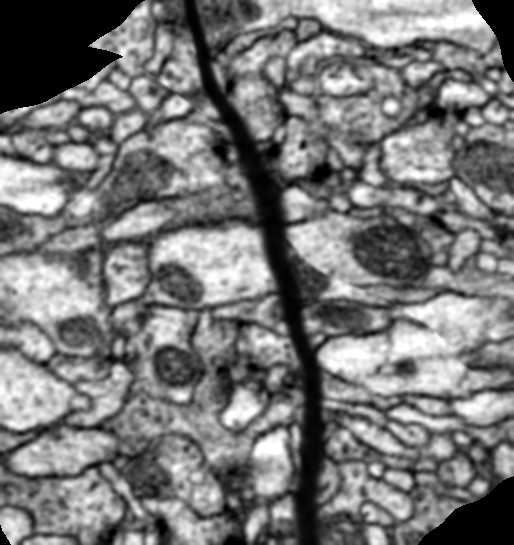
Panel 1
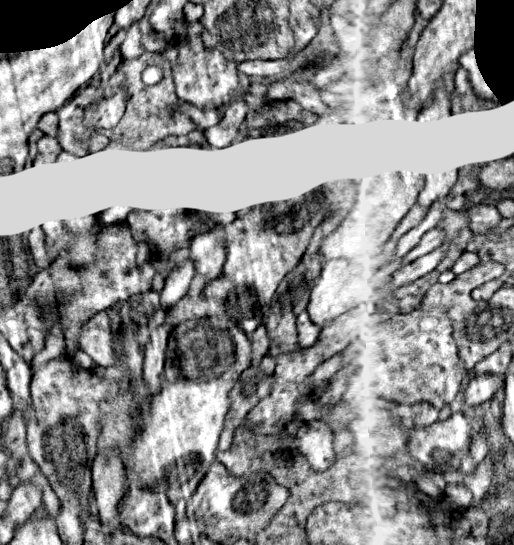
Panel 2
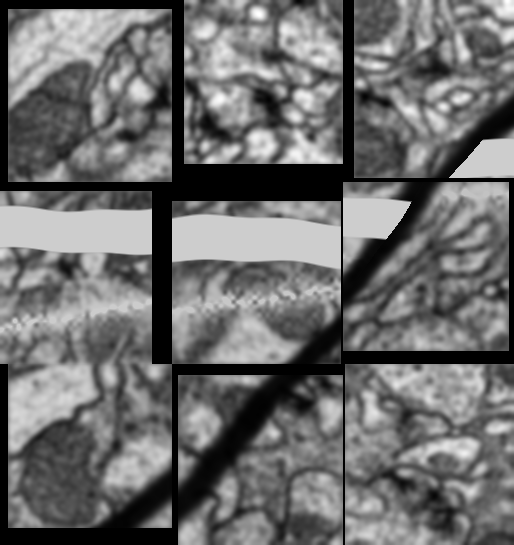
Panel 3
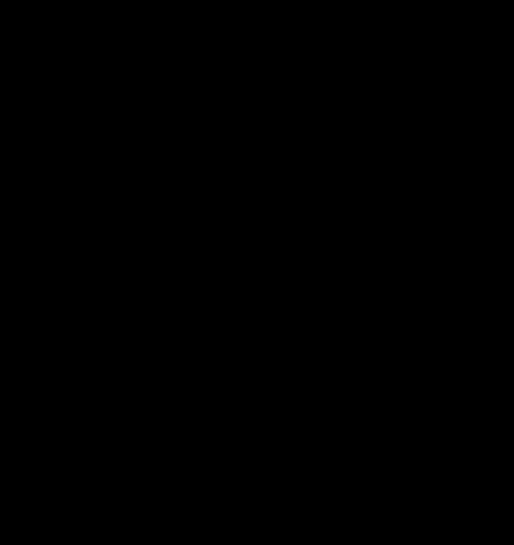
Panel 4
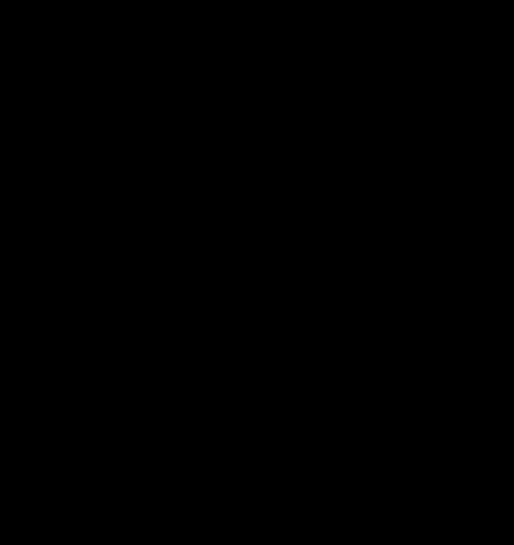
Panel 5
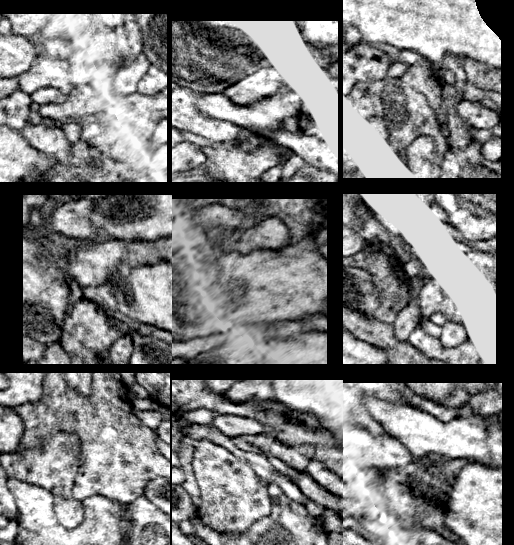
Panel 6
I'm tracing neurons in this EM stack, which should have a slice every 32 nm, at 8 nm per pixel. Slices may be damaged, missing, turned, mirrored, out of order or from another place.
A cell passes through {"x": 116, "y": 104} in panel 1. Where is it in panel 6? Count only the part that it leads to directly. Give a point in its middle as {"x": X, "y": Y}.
{"x": 45, "y": 72}

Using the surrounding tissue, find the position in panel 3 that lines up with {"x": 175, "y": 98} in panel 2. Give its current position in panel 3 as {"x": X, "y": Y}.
{"x": 272, "y": 46}

